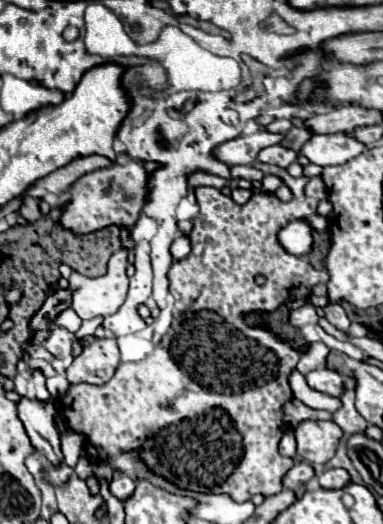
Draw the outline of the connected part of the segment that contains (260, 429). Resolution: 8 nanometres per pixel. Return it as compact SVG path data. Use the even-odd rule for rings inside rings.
M315 176L305 186L303 200L293 198L291 202L283 202L275 194L255 192L249 202L237 204L211 186L197 186L195 196L199 216L189 234L193 254L185 262L175 262L169 270L169 292L175 298L171 330L145 360L119 364L115 376L103 386L69 386L61 402L57 400L55 404L57 410L61 406L61 416L69 420L71 430L83 434L89 444L103 448L107 456L139 448L149 468L177 482L181 488L225 492L235 502L245 502L253 494L273 496L281 492L281 478L293 466L291 458L283 458L277 452L277 444L285 432L283 404L293 398L289 376L299 362L295 348L265 328L247 326L245 316L249 312L273 312L287 300L297 298L299 292L307 300L313 286L327 282L329 276L323 270L315 270L305 258L289 254L277 238L279 230L293 220L305 220L313 230L323 232L327 218L319 216L317 204L327 198L327 190L323 180ZM255 274L265 274L265 286L255 284Z

